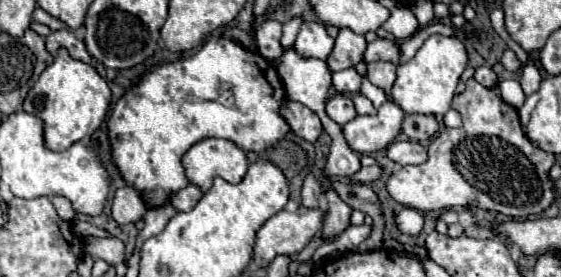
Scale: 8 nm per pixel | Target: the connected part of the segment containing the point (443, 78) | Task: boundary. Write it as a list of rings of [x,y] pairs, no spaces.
[[[431,35],[415,53],[413,59],[397,67],[397,81],[391,89],[391,95],[405,113],[445,115],[451,109],[455,87],[467,65],[469,65],[469,57],[465,45],[457,37]]]

